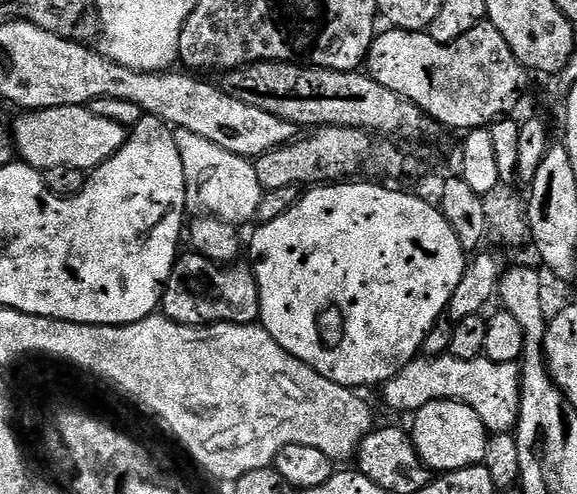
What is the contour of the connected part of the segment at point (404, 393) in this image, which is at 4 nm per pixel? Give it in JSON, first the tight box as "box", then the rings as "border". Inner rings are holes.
{"box":[384,355,522,434],"border":[[[452,355],[432,356],[429,358],[415,358],[411,364],[404,366],[388,383],[384,385],[386,404],[394,412],[413,414],[424,406],[437,400],[459,400],[461,404],[472,406],[476,414],[484,422],[487,433],[497,434],[510,432],[518,423],[521,410],[521,382],[522,373],[518,364],[493,364],[485,355],[475,360],[465,360]]]}

